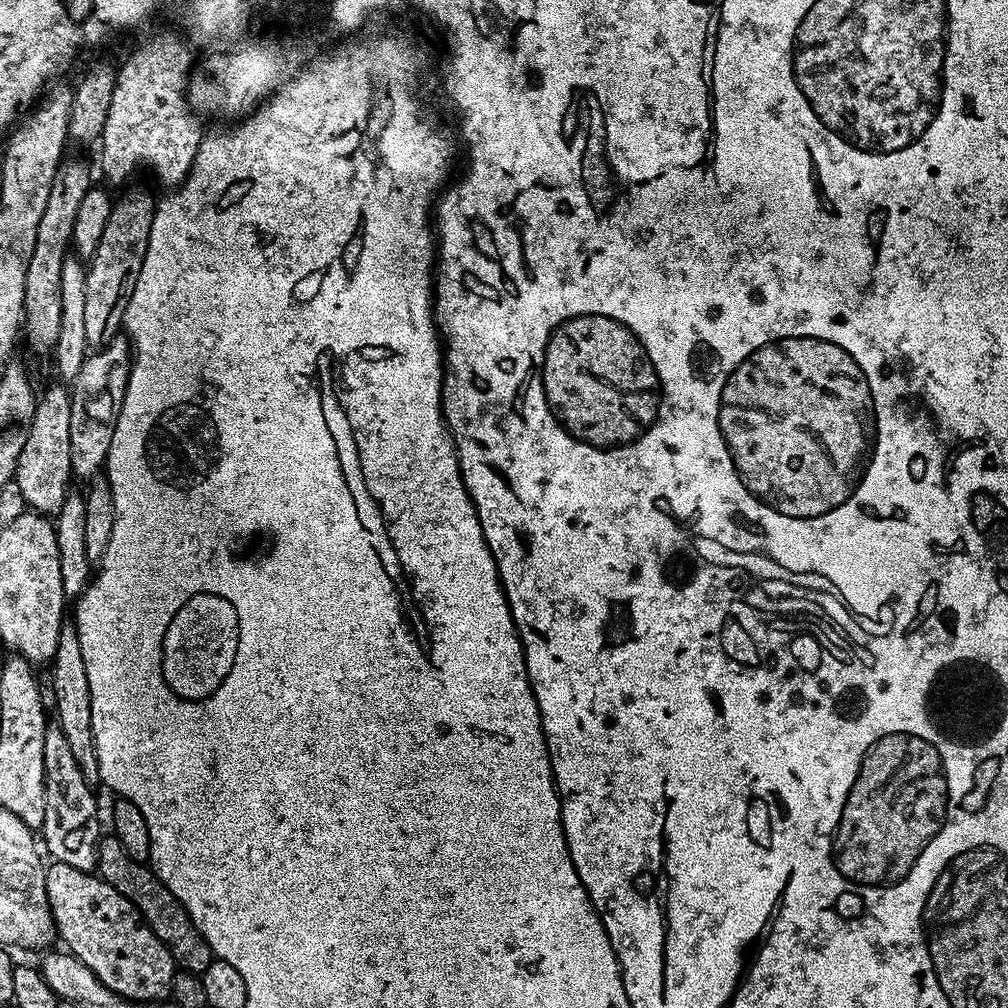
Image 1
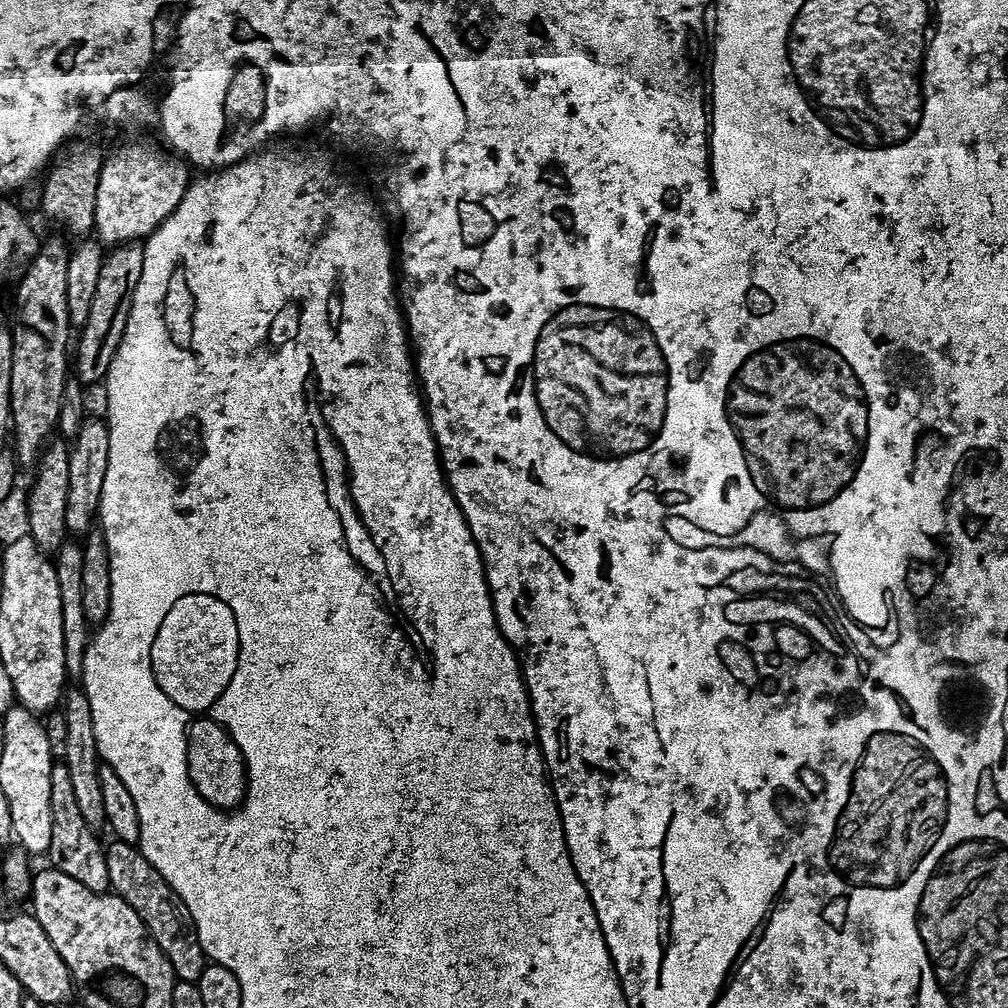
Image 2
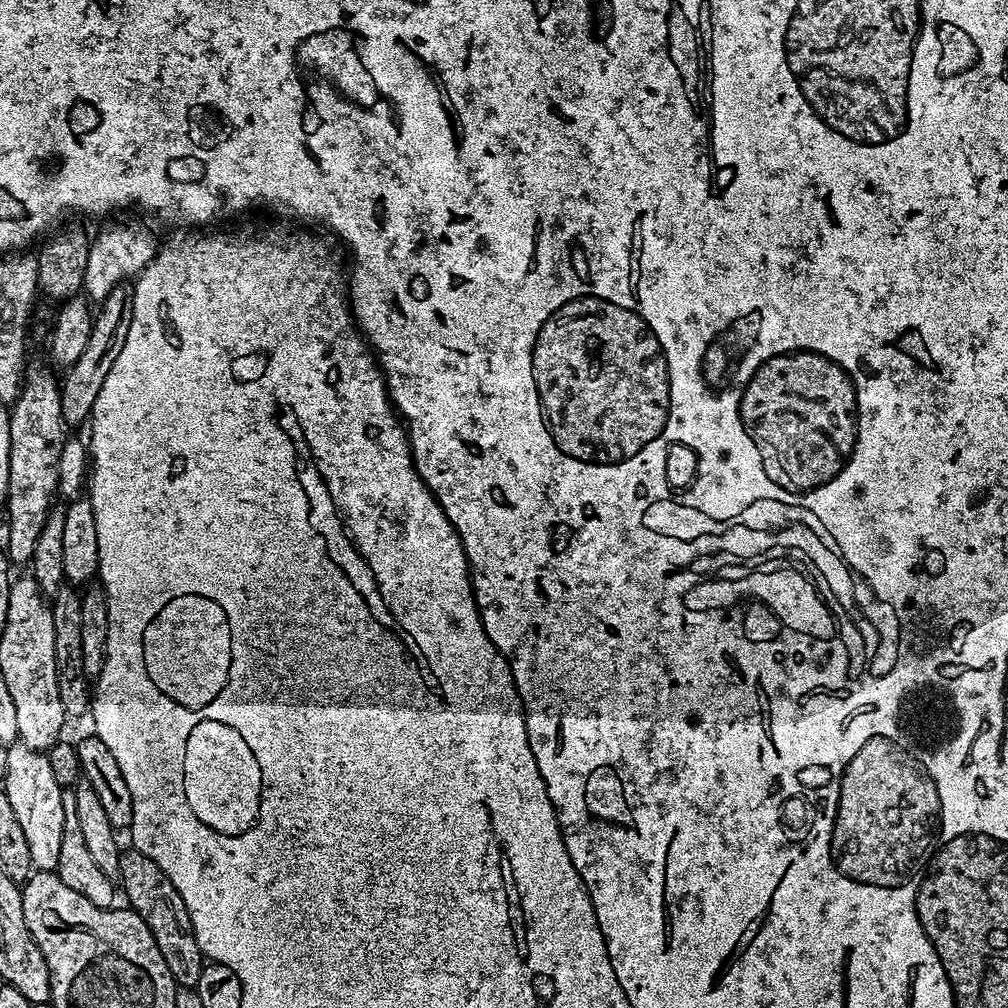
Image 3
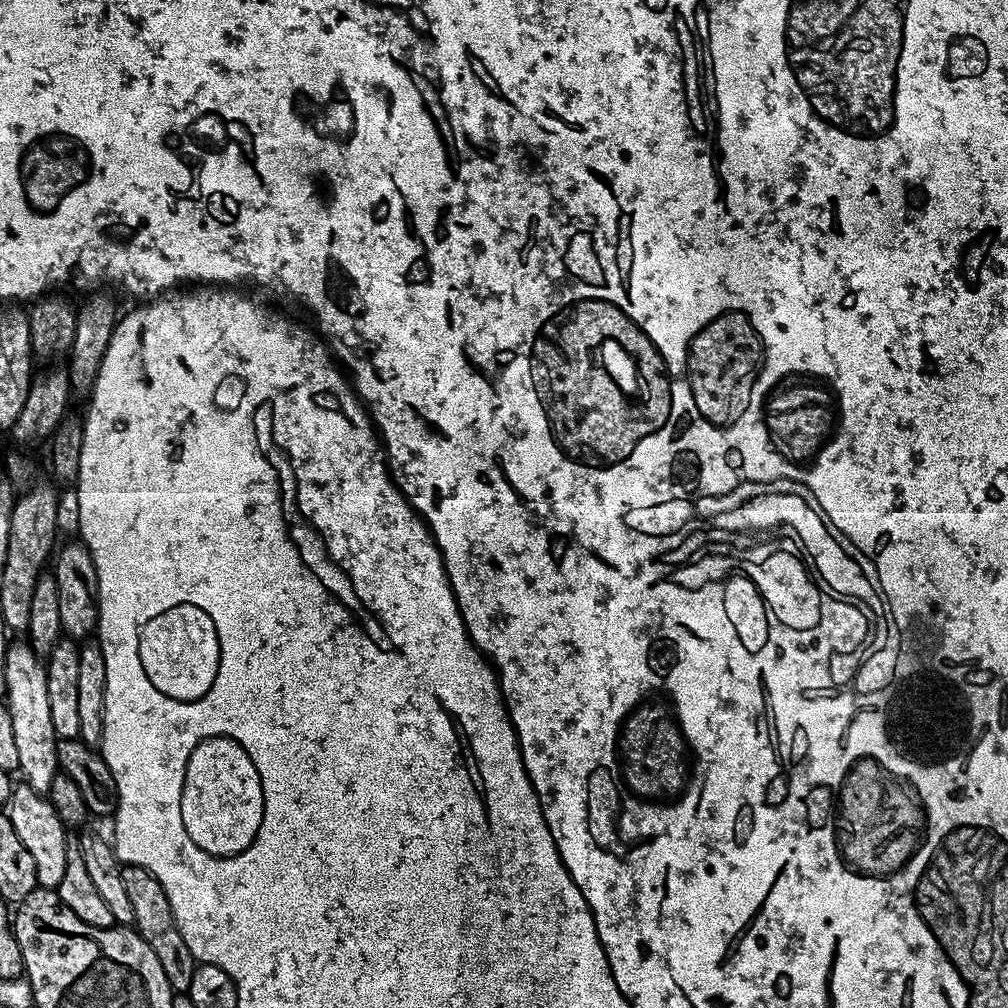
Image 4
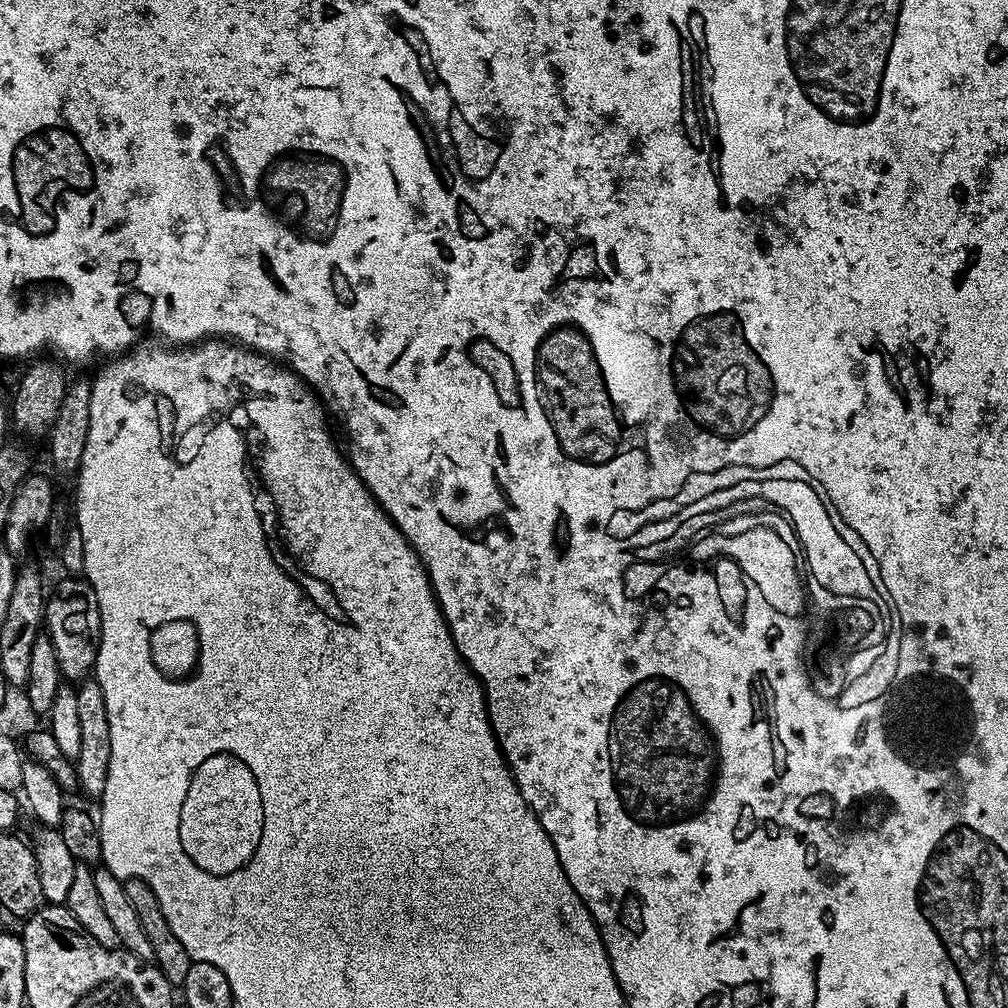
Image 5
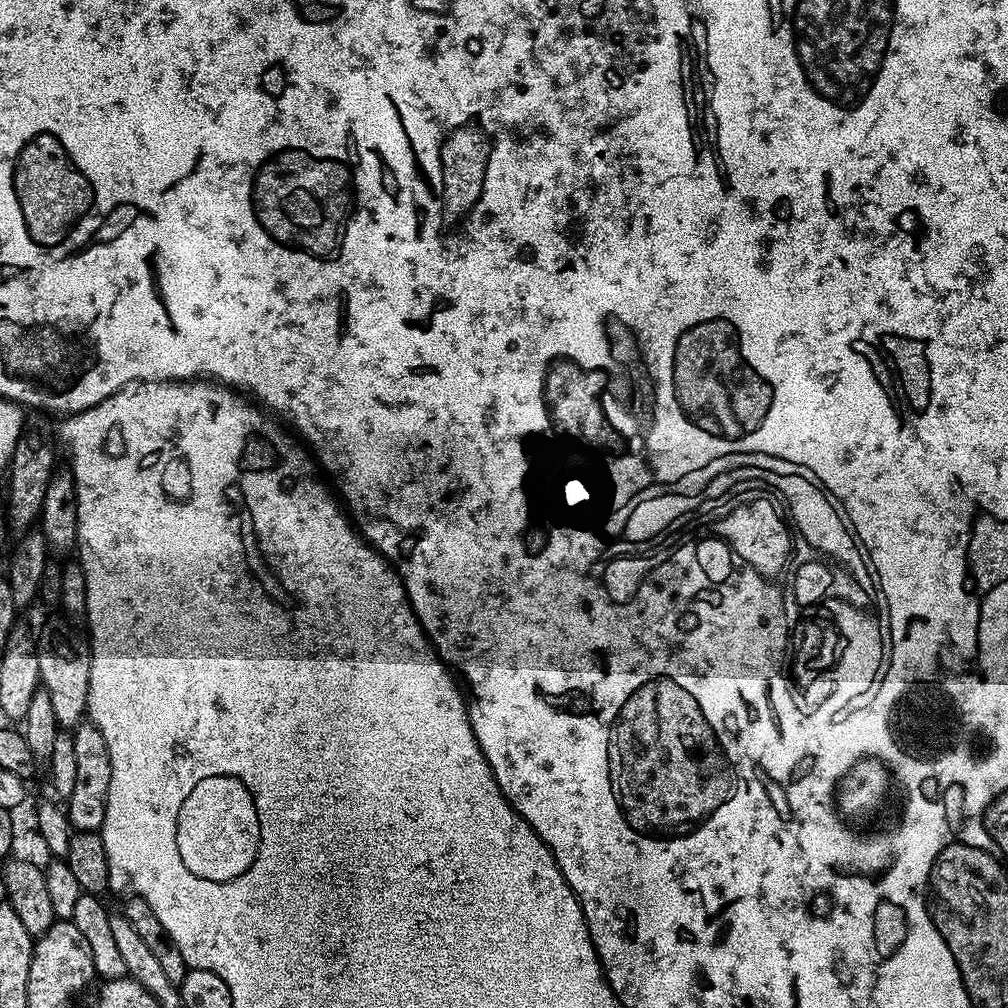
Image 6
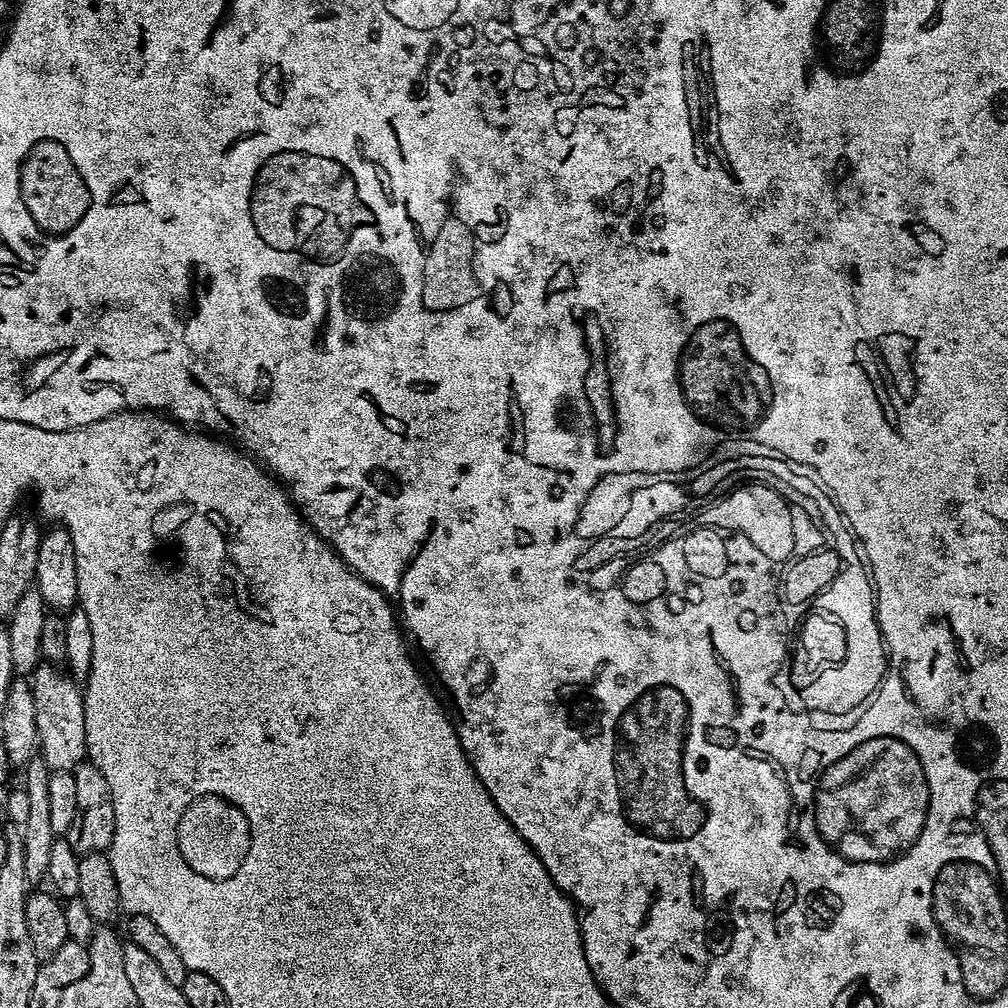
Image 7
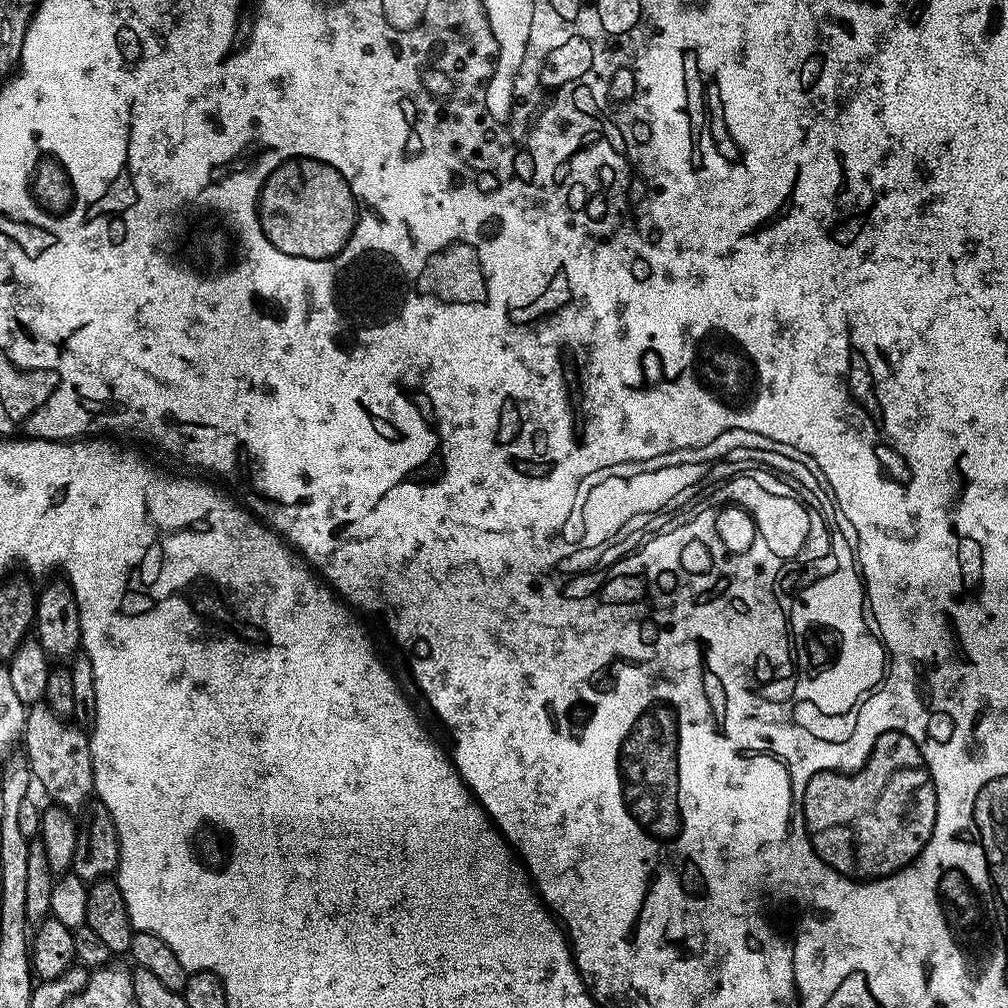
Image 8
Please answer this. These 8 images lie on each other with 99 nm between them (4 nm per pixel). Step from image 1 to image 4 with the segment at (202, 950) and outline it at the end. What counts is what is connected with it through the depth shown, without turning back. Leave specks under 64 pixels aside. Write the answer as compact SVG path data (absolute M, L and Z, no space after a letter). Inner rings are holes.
M133 864L123 865L122 883L130 898L130 903L134 905L136 919L134 927L140 933L140 937L148 943L150 950L154 950L158 962L162 962L162 970L166 970L166 982L170 982L173 993L187 993L194 961L190 954L190 946L186 946L186 938L182 938L180 928L170 910L170 898L166 898L166 890L162 890L154 874L142 870L142 866Z

